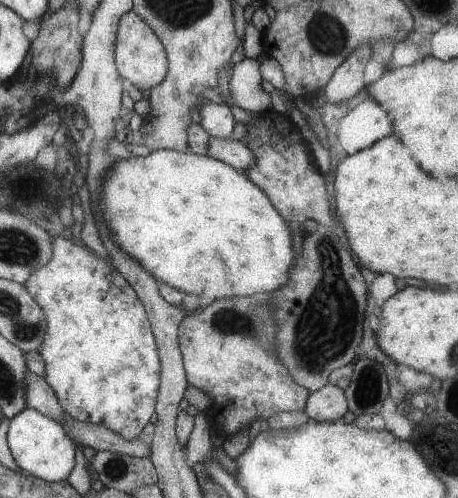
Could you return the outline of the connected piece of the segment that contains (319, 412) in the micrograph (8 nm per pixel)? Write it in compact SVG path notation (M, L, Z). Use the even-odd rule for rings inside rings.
M326 385L309 392L303 413L319 422L342 420L347 410L344 392L337 386Z

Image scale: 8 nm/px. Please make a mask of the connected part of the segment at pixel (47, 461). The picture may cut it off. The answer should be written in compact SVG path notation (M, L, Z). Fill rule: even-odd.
M25 407L20 413L10 419L6 444L15 465L25 474L43 480L43 482L58 482L67 479L74 466L74 450L71 440L66 436L64 429L45 418L34 409Z

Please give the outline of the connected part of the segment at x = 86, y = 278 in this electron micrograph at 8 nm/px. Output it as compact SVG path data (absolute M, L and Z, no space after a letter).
M67 234L58 238L52 238L52 257L45 266L39 266L39 270L35 270L28 281L22 284L27 293L35 303L43 310L45 316L46 332L43 338L43 344L36 352L43 358L45 370L43 372L43 380L53 390L55 397L61 408L65 410L69 417L77 422L90 423L93 425L103 426L107 430L111 430L113 434L121 436L123 440L133 440L138 438L144 426L149 422L151 415L155 412L154 405L157 397L159 385L160 361L157 353L157 346L150 328L147 314L145 313L142 303L137 299L135 292L131 286L116 272L111 265L105 263L98 254L89 250L85 246L78 246L68 237Z

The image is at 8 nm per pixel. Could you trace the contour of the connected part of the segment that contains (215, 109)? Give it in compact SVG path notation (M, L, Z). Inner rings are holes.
M204 104L199 106L199 126L209 137L229 139L229 134L235 126L235 120L230 108L225 104Z

